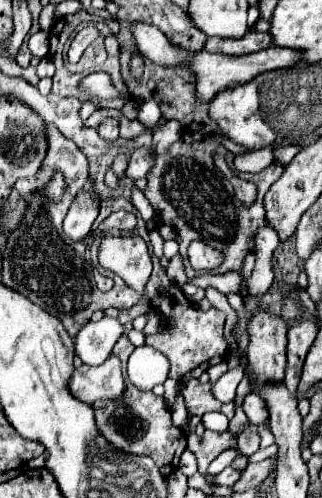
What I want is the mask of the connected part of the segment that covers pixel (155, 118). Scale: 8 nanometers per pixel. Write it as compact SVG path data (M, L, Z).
M146 101L138 111L138 121L142 125L154 127L154 125L160 123L160 119L162 119L162 113L160 113L160 107L158 107L156 101Z

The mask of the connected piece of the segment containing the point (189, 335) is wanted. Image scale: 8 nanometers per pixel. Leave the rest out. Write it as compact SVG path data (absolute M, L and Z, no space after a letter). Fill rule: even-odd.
M152 255L153 271L144 289L146 301L166 317L166 329L154 335L146 335L146 345L160 349L170 359L170 377L174 381L186 381L190 377L200 377L206 367L222 361L228 355L228 341L222 335L224 315L218 309L200 311L190 303L178 285L174 285L162 268L160 259Z

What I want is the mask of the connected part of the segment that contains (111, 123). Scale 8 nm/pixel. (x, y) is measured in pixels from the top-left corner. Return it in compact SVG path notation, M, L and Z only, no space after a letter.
M106 119L100 123L98 127L100 137L104 137L104 141L116 141L118 139L118 121L116 119Z

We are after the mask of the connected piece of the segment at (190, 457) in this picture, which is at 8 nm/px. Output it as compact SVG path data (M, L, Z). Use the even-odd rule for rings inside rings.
M189 450L184 451L180 458L178 467L181 472L197 472L198 466L195 455Z

